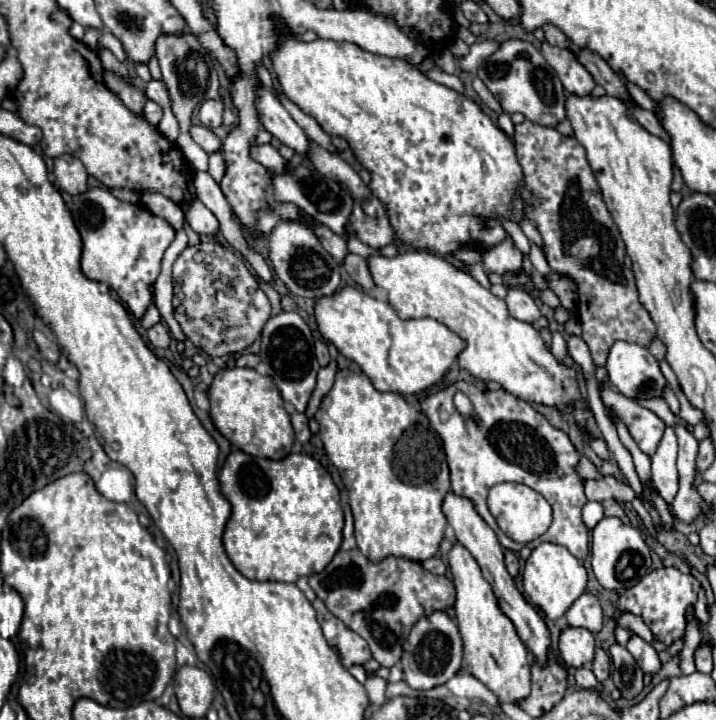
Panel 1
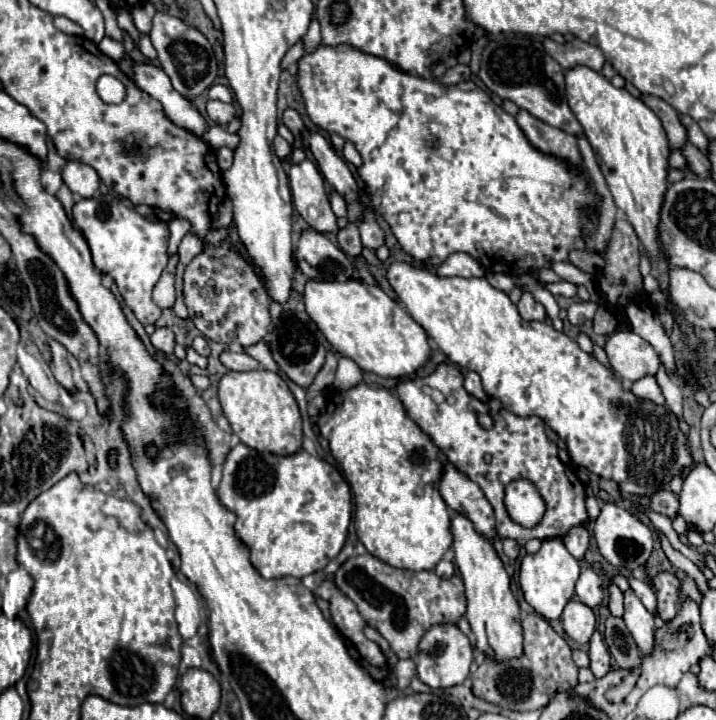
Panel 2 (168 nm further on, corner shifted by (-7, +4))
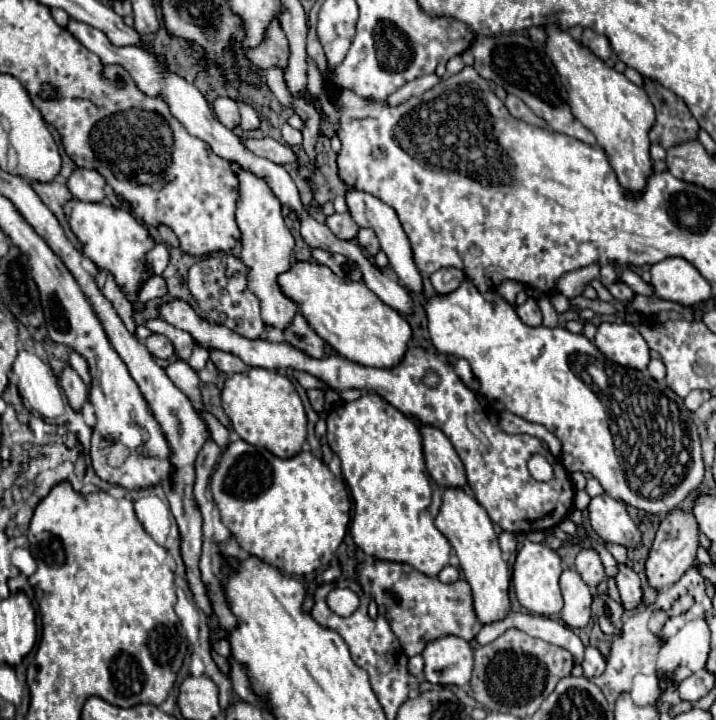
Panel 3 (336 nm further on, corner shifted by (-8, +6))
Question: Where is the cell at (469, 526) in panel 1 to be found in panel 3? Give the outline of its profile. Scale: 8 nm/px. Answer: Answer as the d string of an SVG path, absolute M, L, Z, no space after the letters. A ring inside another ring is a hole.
M421 426L423 434L423 454L427 462L427 470L431 478L441 488L461 488L467 490L465 468L461 468L461 460L445 434L433 426Z

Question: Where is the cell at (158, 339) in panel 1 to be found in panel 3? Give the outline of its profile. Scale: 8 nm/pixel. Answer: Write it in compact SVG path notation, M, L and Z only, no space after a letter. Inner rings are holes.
M151 334L151 336L147 338L147 350L149 350L155 358L165 358L165 360L171 358L173 352L175 352L171 340L169 340L167 336L163 336L163 334Z

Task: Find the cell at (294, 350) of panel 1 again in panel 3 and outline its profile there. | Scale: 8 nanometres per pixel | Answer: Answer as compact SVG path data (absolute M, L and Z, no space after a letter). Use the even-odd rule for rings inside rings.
M299 312L291 320L291 324L283 330L283 338L293 348L303 350L311 358L323 358L325 356L325 342L323 342L323 338L317 336L317 332L309 326L309 322Z

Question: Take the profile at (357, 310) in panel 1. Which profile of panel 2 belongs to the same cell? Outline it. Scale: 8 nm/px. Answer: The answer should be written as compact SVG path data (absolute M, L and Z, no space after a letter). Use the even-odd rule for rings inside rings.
M308 280L304 288L306 314L316 322L332 350L354 360L362 370L382 378L406 378L422 368L430 358L428 334L412 320L402 302L392 300L376 286L360 280L316 282Z

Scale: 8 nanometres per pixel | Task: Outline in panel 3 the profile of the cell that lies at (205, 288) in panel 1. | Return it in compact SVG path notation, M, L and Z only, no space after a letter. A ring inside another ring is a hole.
M211 254L211 256L203 256L199 262L195 262L189 268L187 286L197 306L211 322L227 326L229 330L249 340L255 340L261 338L261 334L265 332L265 324L261 320L259 300L247 288L247 274L249 268L245 268L245 264L233 254Z

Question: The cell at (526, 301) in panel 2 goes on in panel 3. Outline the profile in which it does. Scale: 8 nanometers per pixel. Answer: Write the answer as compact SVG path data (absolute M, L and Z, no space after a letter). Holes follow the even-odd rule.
M527 298L527 302L517 308L517 314L527 326L541 326L541 310L533 298Z

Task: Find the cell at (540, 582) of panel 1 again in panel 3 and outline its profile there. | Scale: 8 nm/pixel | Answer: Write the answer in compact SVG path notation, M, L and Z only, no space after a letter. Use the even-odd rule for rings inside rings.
M525 542L517 554L515 568L513 568L513 588L519 598L519 604L533 614L541 614L541 616L559 614L563 608L563 596L559 586L559 578L563 570L565 570L563 560L555 550L551 550L545 544Z

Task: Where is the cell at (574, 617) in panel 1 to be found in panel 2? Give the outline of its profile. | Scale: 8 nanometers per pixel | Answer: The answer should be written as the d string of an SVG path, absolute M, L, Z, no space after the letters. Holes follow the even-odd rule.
M584 568L580 572L580 578L576 582L576 598L580 598L580 602L584 602L586 606L592 606L592 608L602 602L602 598L604 598L602 578L592 568Z

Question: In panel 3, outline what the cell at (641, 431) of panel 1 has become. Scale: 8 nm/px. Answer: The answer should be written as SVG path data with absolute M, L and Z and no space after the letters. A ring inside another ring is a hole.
M653 358L651 362L649 362L649 374L653 376L653 380L657 380L657 382L663 382L665 380L665 364L661 362L661 360L657 360L657 358Z

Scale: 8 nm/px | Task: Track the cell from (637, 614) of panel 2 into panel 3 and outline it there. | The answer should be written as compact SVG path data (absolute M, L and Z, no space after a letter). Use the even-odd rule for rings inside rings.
M619 566L619 574L615 580L617 580L617 588L621 592L621 604L625 606L625 610L633 610L643 604L641 580L631 568Z

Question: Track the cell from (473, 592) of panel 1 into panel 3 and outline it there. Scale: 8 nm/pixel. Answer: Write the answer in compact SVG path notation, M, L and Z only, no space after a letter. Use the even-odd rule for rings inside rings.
M449 488L443 492L443 506L439 516L435 518L435 526L441 534L447 536L451 546L457 552L460 569L473 590L473 610L481 624L495 624L505 620L511 612L511 598L509 598L509 566L503 560L497 534L493 522L489 520L485 508L477 500L473 500L467 492Z

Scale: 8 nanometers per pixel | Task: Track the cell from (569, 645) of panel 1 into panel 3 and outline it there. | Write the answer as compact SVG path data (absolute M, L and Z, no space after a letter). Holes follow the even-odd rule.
M565 568L561 574L561 592L565 606L561 610L561 618L569 628L585 628L591 620L591 588L579 578L575 570Z

